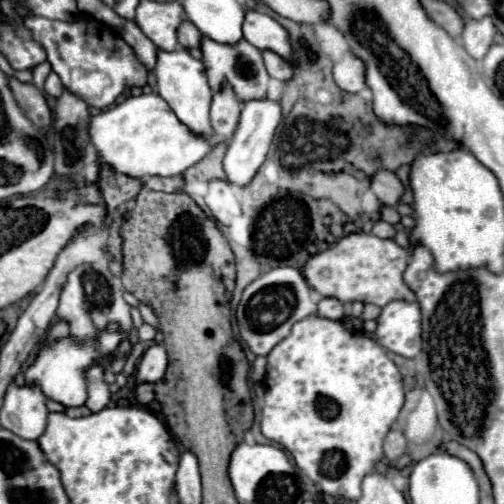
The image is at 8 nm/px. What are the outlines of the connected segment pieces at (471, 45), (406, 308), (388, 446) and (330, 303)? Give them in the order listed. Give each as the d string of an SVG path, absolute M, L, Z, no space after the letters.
M488 16L484 20L468 20L460 36L460 42L474 60L482 60L488 48L492 46L494 34L496 34L496 28L492 20L488 20Z
M390 302L376 318L374 340L378 346L414 358L420 352L420 306L416 302Z
M392 428L384 440L384 456L388 458L388 462L394 464L404 452L406 452L406 438L400 430Z
M320 300L318 302L318 316L328 318L328 320L342 320L346 316L346 308L338 300Z

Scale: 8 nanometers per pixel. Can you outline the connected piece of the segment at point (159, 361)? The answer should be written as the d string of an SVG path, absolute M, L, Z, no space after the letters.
M164 344L150 346L142 354L140 364L136 368L136 384L144 384L144 382L154 384L154 382L158 382L164 376L166 366L168 366L168 356L166 356Z

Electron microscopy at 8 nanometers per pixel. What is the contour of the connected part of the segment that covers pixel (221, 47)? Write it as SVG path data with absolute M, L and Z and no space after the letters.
M202 36L200 52L202 52L202 62L206 66L206 76L208 76L208 84L210 84L212 92L218 92L222 88L222 84L226 82L242 104L248 100L264 100L268 96L270 76L264 68L262 52L256 46L252 46L250 42L238 40L236 44L220 44L220 42L214 42L214 40Z

